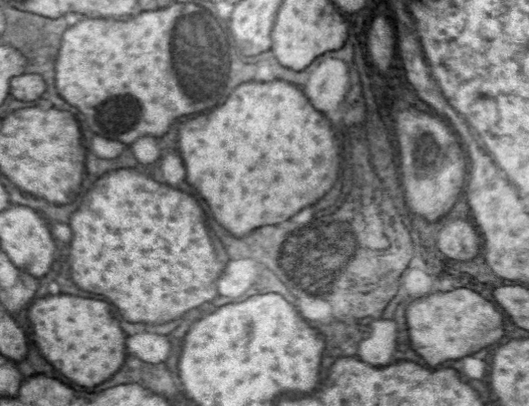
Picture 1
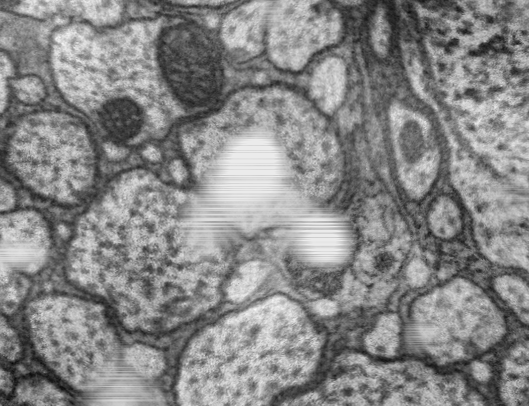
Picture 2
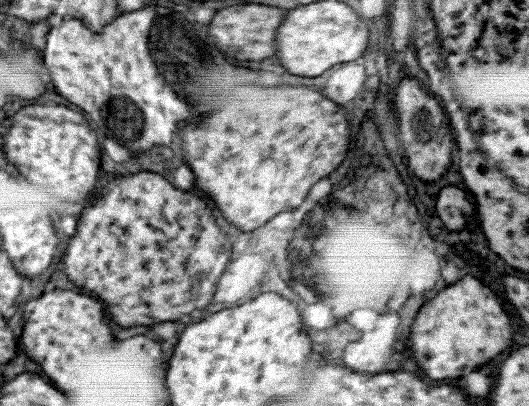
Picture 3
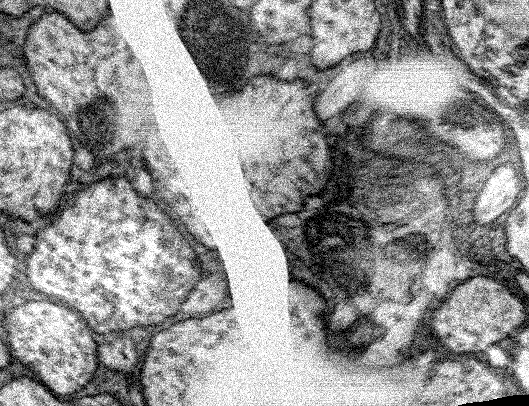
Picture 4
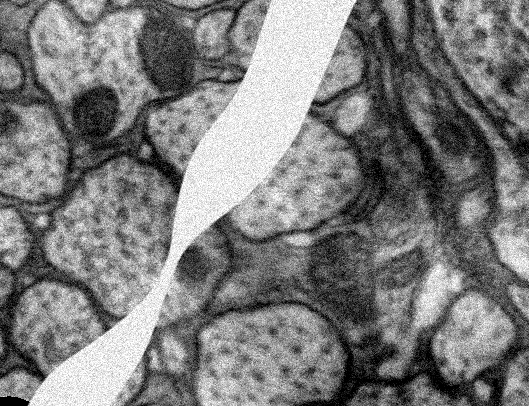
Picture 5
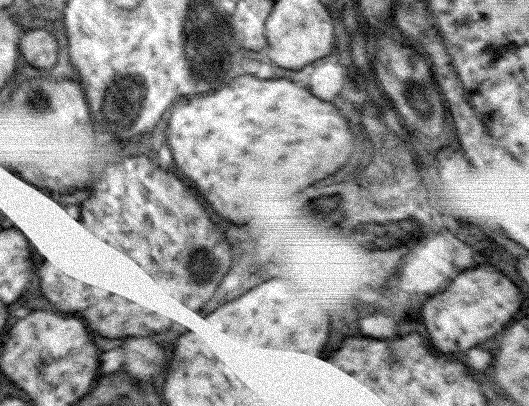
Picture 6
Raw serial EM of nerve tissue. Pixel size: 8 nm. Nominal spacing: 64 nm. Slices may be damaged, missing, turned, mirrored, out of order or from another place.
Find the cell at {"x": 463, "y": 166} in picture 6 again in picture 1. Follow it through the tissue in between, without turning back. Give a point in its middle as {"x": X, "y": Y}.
{"x": 457, "y": 240}

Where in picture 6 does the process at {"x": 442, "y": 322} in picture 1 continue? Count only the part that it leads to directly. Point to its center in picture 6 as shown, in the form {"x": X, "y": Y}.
{"x": 480, "y": 304}

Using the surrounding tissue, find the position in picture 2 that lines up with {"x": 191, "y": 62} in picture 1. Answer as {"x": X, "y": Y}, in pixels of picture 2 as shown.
{"x": 181, "y": 71}

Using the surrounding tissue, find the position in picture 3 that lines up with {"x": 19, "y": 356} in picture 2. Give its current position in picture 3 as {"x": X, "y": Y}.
{"x": 11, "y": 355}

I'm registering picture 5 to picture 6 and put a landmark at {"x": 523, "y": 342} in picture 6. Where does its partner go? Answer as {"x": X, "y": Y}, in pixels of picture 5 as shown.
{"x": 527, "y": 374}

